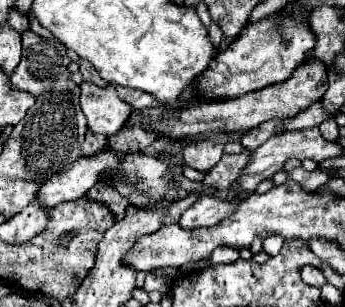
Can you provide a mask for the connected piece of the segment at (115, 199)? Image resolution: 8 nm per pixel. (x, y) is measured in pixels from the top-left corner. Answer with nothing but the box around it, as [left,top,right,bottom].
[89,182,129,220]

